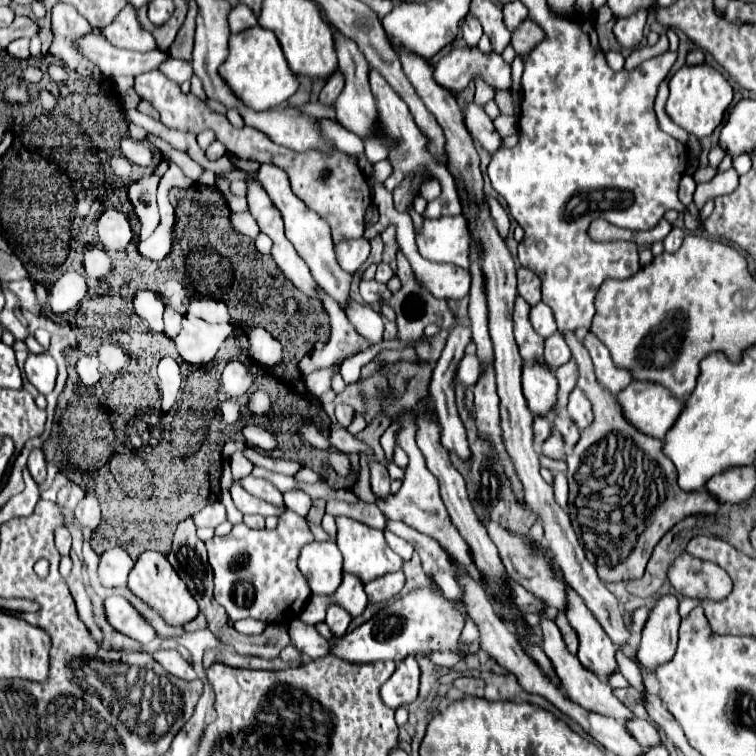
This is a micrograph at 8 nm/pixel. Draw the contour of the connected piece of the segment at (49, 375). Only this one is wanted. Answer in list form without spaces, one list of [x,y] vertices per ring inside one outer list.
[[[29,354],[25,360],[25,374],[27,380],[41,392],[49,394],[55,386],[57,378],[57,364],[51,354]]]

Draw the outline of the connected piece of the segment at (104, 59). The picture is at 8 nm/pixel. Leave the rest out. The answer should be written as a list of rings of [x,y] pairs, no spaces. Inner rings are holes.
[[[97,36],[81,38],[79,48],[107,78],[137,76],[141,72],[159,68],[159,64],[169,58],[169,52],[161,48],[143,54],[133,54],[131,50],[119,50],[111,46],[105,38],[97,38]]]

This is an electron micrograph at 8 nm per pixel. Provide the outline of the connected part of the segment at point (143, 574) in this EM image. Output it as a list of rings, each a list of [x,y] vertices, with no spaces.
[[[143,552],[139,556],[139,560],[135,562],[135,566],[129,574],[129,588],[133,590],[133,594],[143,598],[151,608],[155,608],[165,618],[167,624],[183,626],[183,624],[191,622],[199,612],[197,602],[189,594],[185,582],[179,578],[179,574],[173,570],[169,560],[161,552]]]

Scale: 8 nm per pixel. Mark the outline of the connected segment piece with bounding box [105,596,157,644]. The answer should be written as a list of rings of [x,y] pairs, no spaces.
[[[111,596],[105,600],[105,610],[109,622],[129,638],[135,638],[141,644],[151,642],[157,632],[155,628],[133,608],[133,604],[123,596]]]

